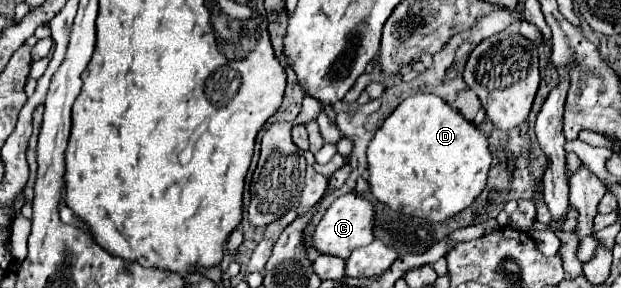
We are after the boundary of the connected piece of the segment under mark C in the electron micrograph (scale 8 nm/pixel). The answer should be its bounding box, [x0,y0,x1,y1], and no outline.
[312,192,374,260]

